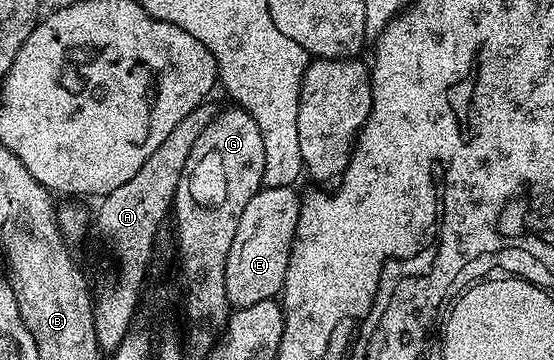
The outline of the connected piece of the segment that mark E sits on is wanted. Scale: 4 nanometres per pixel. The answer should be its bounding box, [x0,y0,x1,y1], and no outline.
[224,187,301,309]

